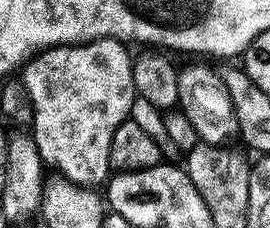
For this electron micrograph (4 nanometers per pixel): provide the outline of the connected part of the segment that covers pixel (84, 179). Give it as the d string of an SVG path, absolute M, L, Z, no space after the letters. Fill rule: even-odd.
M97 38L94 42L86 42L83 45L66 45L66 46L53 46L47 50L41 50L35 56L27 59L23 63L22 66L22 78L80 78L80 114L76 114L76 128L78 128L78 136L74 136L72 138L72 148L70 146L64 146L62 150L62 154L68 158L64 158L64 156L58 156L58 165L56 165L55 169L59 171L67 181L75 184L78 187L91 187L92 182L100 182L103 183L105 179L109 177L110 167L108 165L108 159L104 157L104 150L110 152L110 140L114 136L114 128L118 128L118 124L122 124L126 120L126 116L131 115L132 112L132 101L138 96L136 93L136 89L134 88L134 80L132 79L132 66L133 59L131 57L128 58L128 54L124 51L125 43L123 41L114 39L114 38Z

